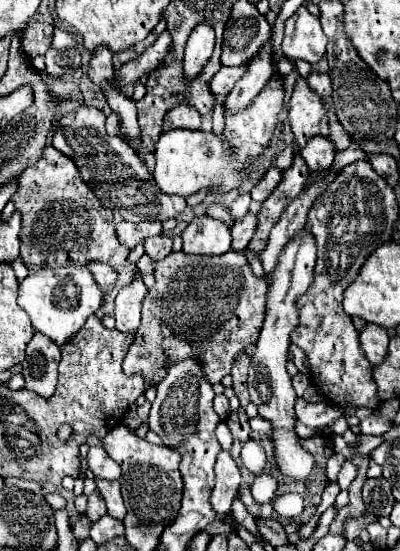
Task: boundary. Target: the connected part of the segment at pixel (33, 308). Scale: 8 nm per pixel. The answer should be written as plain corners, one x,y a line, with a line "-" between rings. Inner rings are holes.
59,267
29,271
19,285
19,307
31,317
33,329
51,337
57,347
67,345
83,327
89,315
101,307
101,289
87,267

